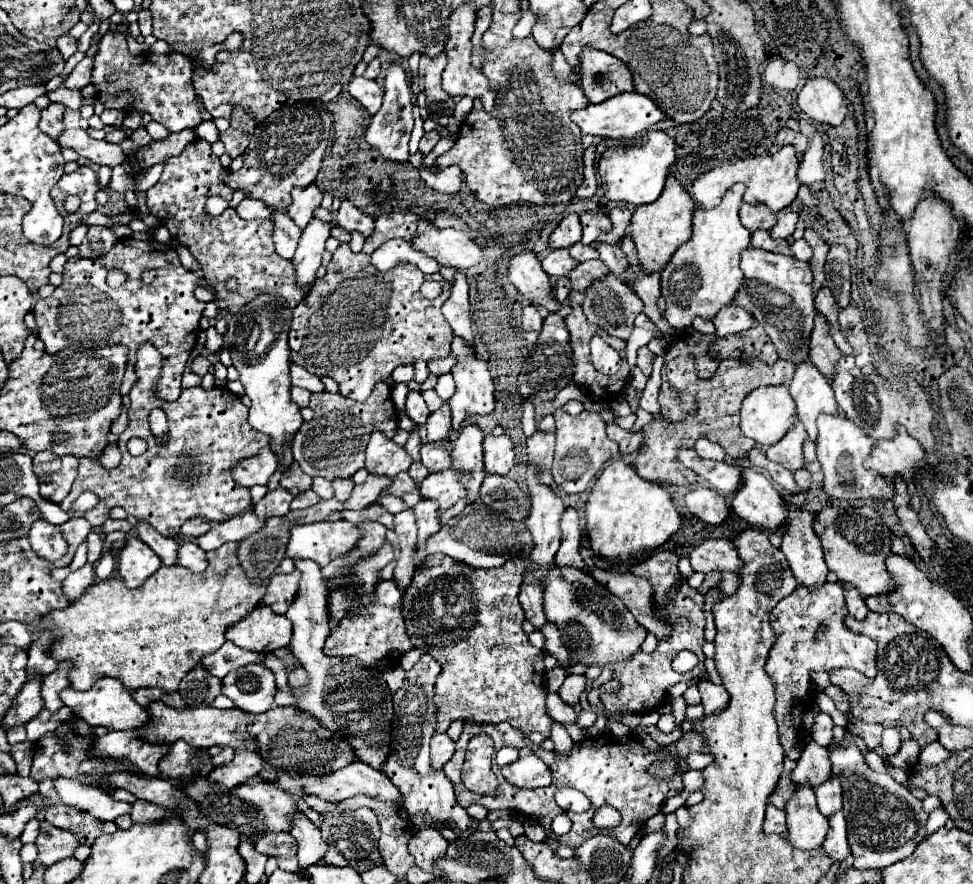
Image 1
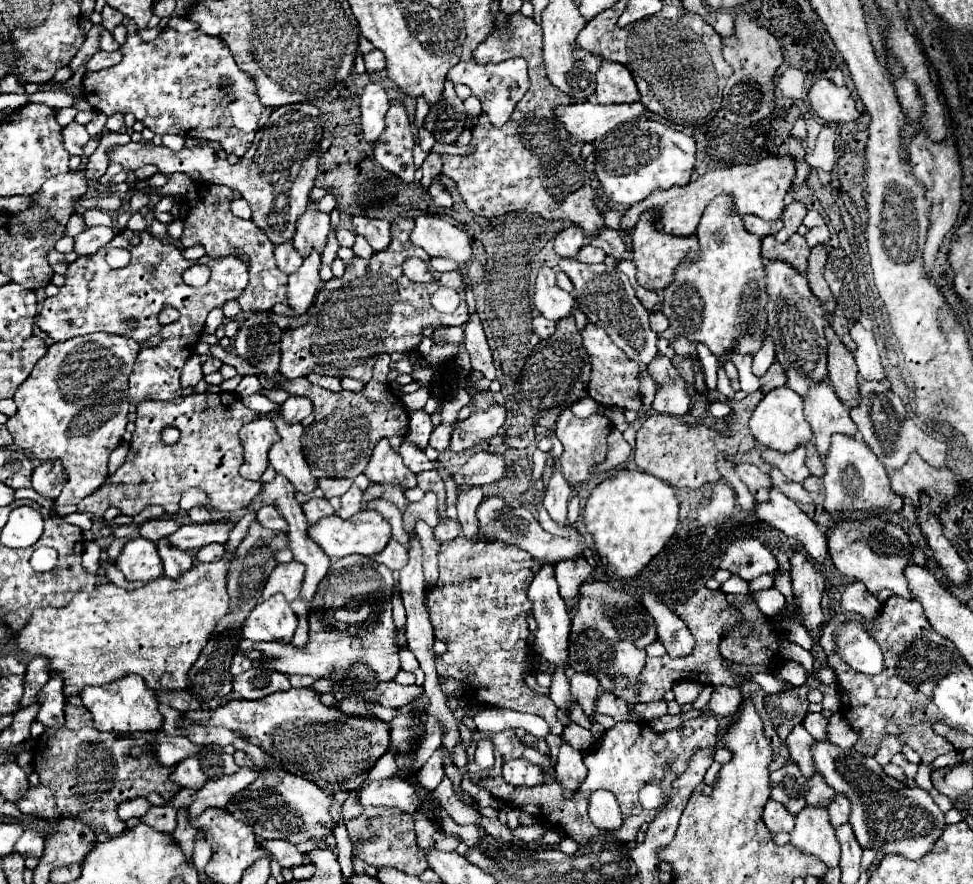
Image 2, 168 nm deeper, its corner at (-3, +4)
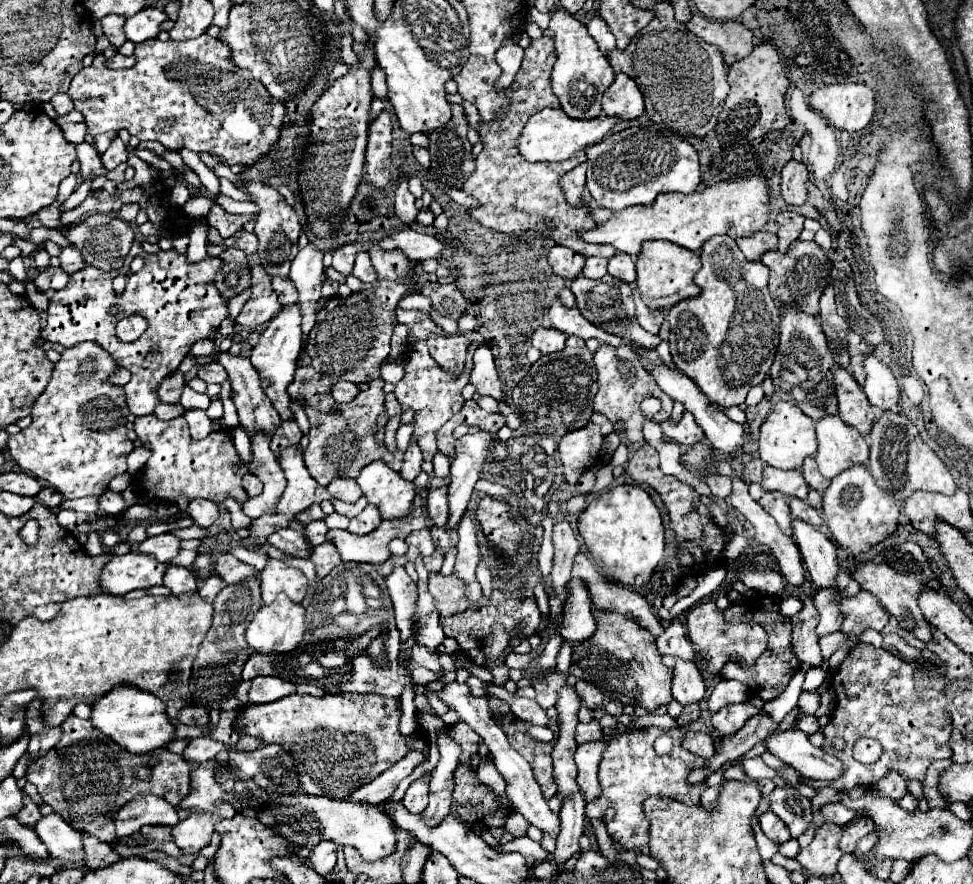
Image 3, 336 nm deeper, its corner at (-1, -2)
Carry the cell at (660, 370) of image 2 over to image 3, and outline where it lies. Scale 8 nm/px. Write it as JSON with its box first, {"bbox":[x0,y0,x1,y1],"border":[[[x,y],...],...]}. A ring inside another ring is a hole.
{"bbox":[660,413,704,447],"border":[[[688,413],[682,415],[680,423],[674,425],[670,419],[666,419],[666,421],[660,423],[660,427],[662,427],[662,431],[664,431],[664,435],[666,435],[668,439],[678,441],[680,445],[692,447],[692,445],[704,441],[704,433],[700,431],[700,427],[696,425],[696,421],[694,421],[692,415],[688,415]]]}

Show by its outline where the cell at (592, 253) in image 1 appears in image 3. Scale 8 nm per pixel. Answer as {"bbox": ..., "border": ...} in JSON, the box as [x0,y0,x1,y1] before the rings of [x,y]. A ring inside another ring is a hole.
{"bbox":[582,257,608,279],"border":[[[588,257],[582,275],[588,277],[588,279],[602,279],[602,277],[606,275],[606,265],[608,265],[606,259],[600,259],[600,257]]]}

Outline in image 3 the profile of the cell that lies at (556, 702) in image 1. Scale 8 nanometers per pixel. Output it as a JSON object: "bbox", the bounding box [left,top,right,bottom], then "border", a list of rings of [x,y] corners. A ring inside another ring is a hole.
{"bbox":[576,719,602,743],"border":[[[594,719],[590,723],[578,723],[576,727],[576,741],[578,743],[588,743],[588,741],[598,741],[602,739],[602,727],[600,723]]]}

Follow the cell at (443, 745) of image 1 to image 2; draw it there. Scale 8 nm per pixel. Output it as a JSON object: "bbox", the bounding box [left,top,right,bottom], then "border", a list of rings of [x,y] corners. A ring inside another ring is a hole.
{"bbox":[418,749,444,789],"border":[[[436,749],[434,755],[426,761],[426,765],[418,771],[418,781],[426,785],[426,789],[436,789],[436,785],[444,777],[444,759],[442,759],[442,749]]]}

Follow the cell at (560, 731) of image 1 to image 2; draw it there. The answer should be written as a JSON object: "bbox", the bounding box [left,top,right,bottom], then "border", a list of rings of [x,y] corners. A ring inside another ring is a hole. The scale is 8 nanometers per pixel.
{"bbox":[556,741,586,797],"border":[[[566,741],[560,745],[560,753],[558,753],[558,761],[556,761],[556,777],[558,777],[558,781],[562,781],[562,787],[566,789],[566,797],[570,797],[570,793],[574,793],[574,789],[578,789],[578,781],[582,781],[582,777],[586,777],[582,753],[576,751]]]}

